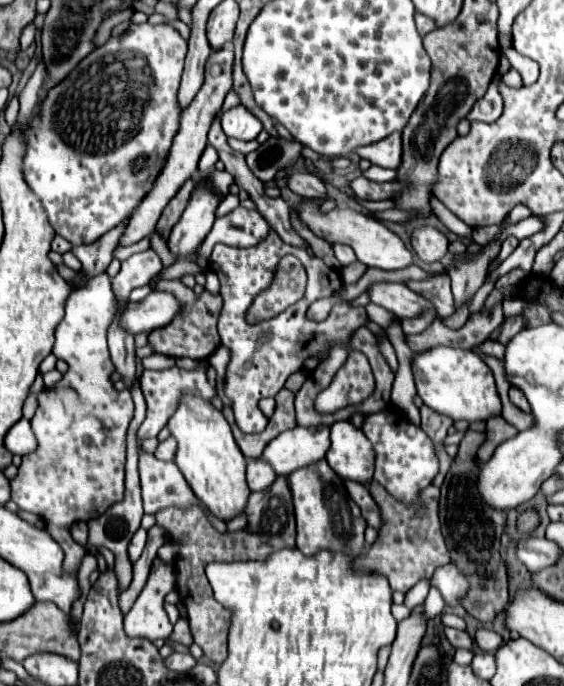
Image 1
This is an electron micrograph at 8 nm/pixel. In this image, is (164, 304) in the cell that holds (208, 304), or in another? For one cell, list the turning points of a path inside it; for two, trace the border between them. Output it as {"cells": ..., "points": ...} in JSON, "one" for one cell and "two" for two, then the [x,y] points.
{"cells":"two","points":[[151,332],[169,325],[172,319],[182,310],[182,304],[177,297],[174,297],[167,291],[155,289]]}

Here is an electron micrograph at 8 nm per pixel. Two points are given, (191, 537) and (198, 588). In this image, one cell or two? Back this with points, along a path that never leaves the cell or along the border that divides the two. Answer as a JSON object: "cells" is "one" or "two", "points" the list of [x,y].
{"cells":"one","points":[[195,565]]}

